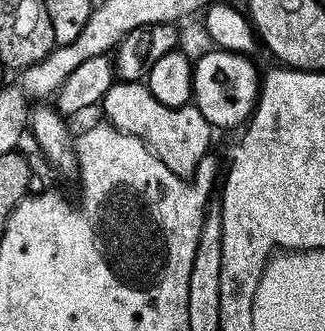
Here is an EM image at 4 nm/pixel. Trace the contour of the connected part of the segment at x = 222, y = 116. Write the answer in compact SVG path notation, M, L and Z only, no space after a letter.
M223 50L211 51L200 61L196 60L192 69L194 107L200 111L202 118L206 118L206 122L212 124L213 129L239 129L256 108L256 100L260 96L261 73L256 73L256 68L248 61L247 55Z

